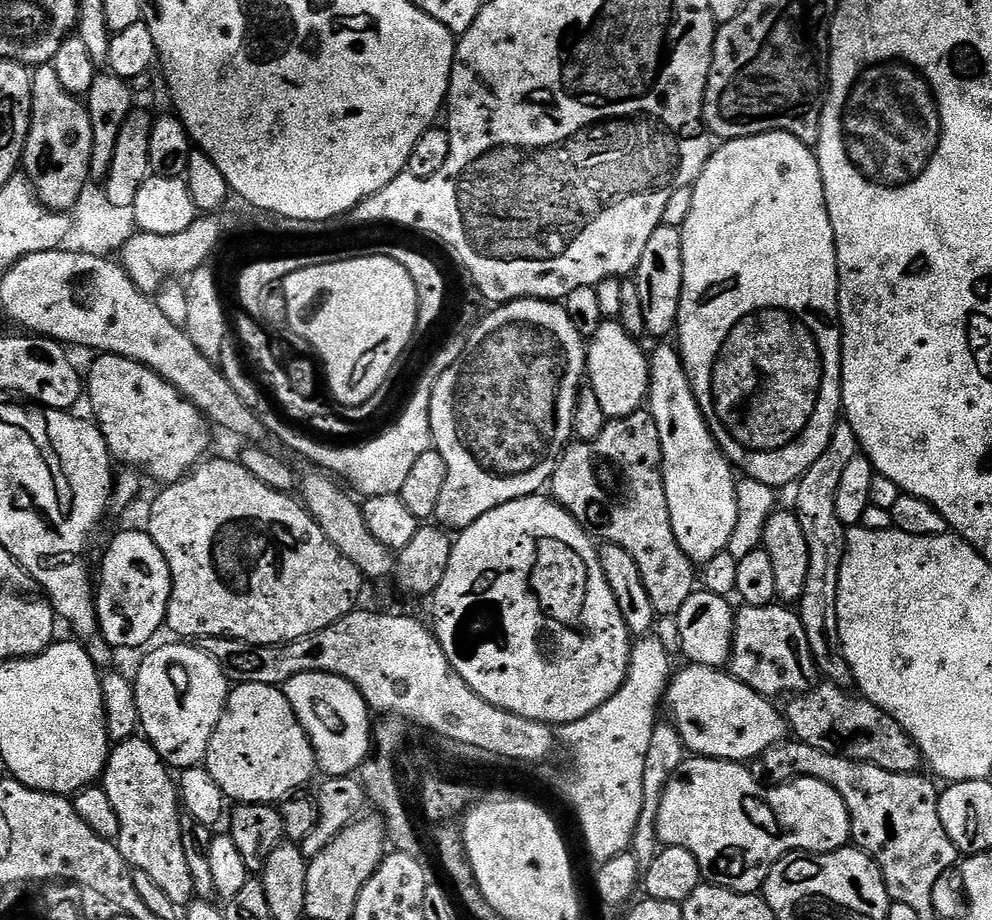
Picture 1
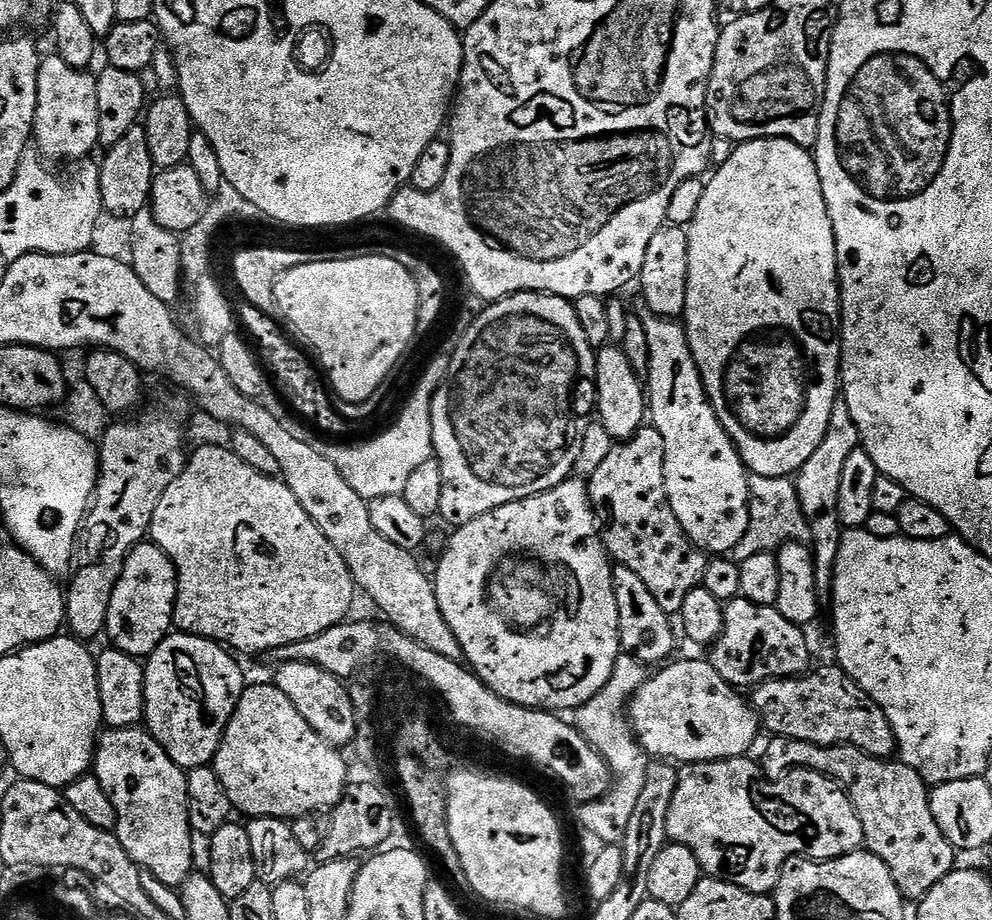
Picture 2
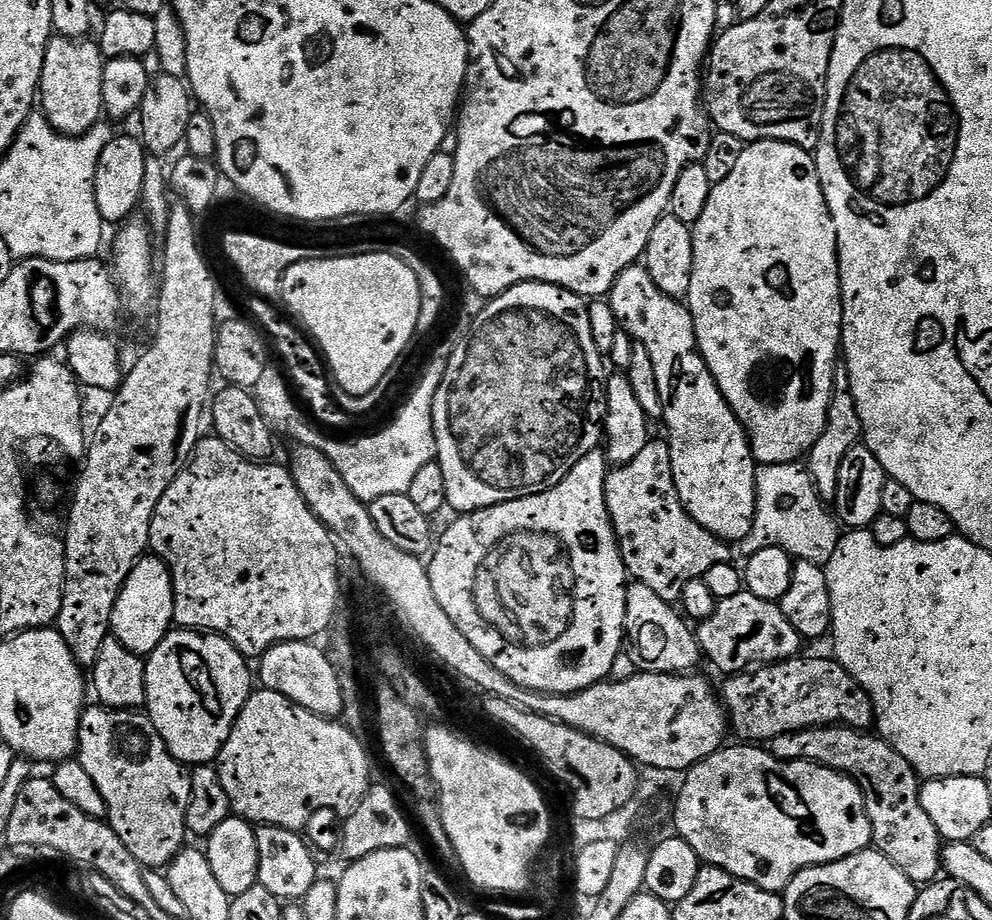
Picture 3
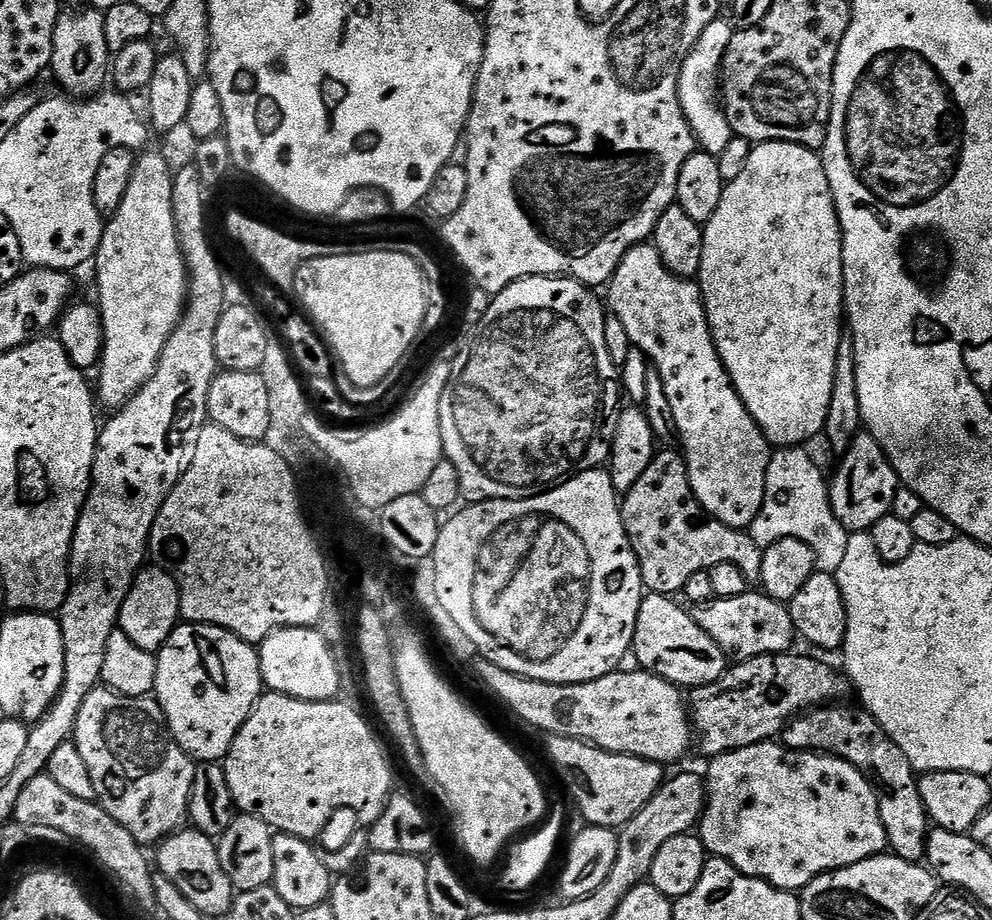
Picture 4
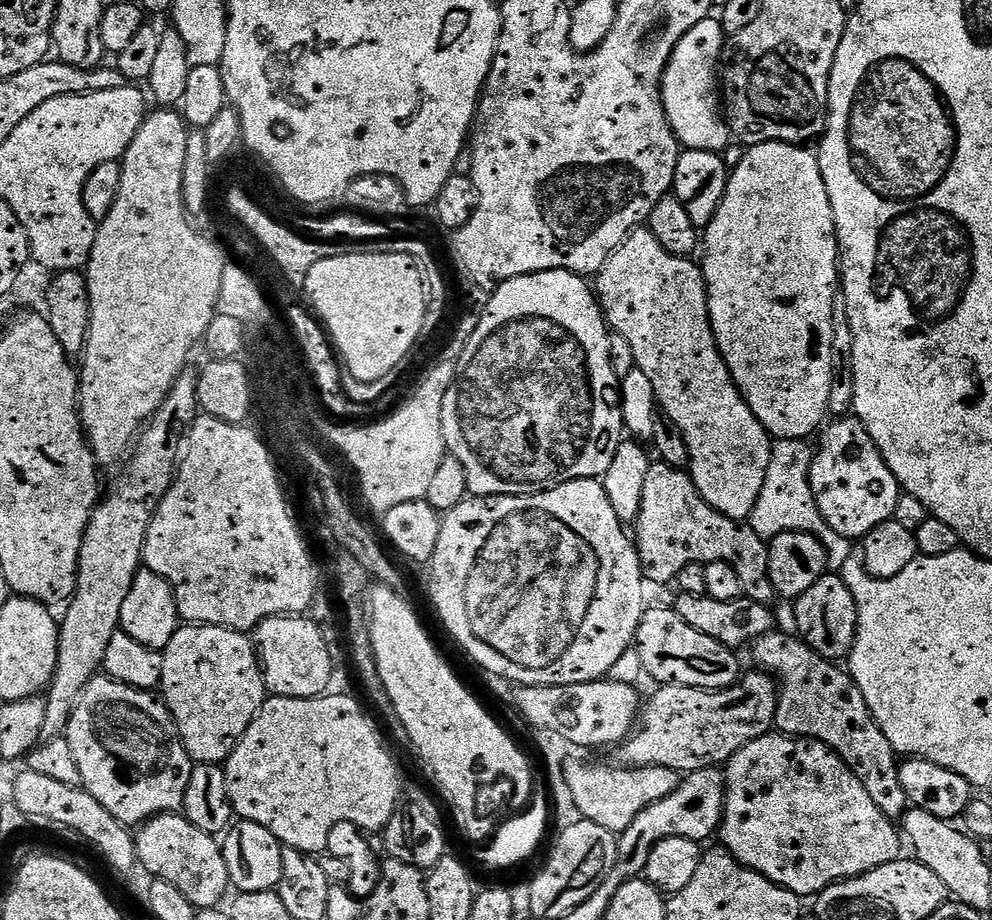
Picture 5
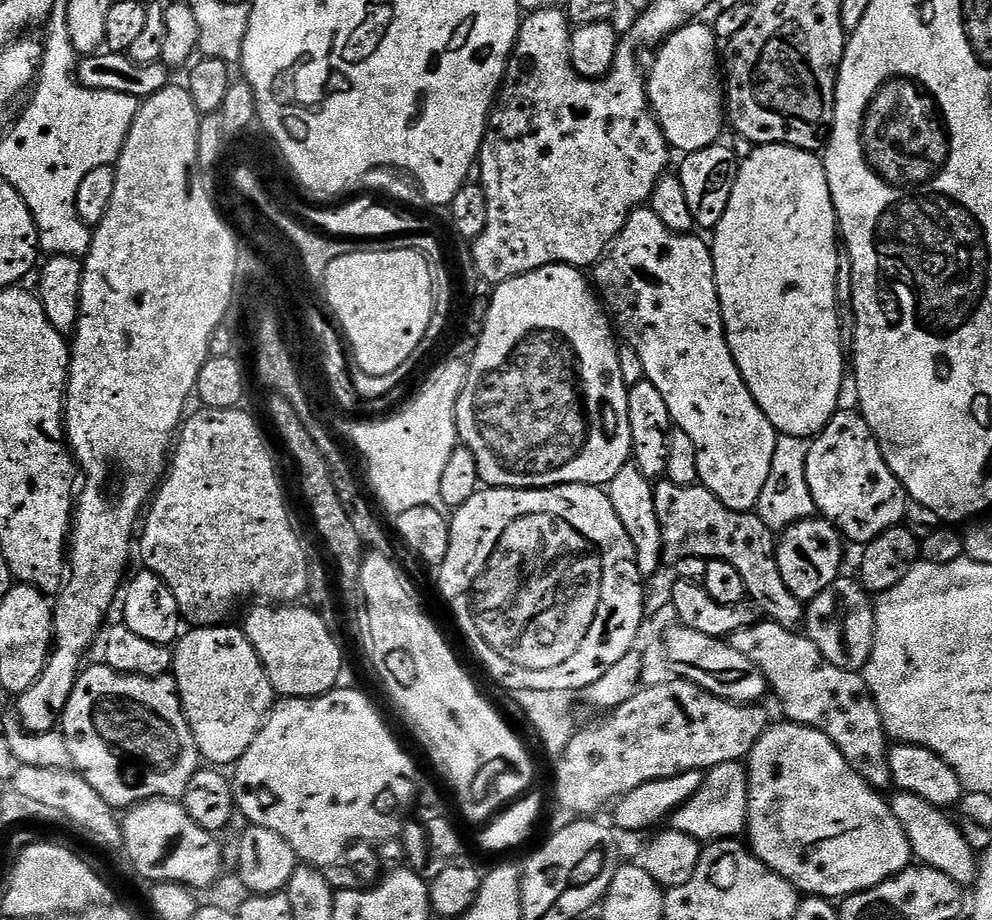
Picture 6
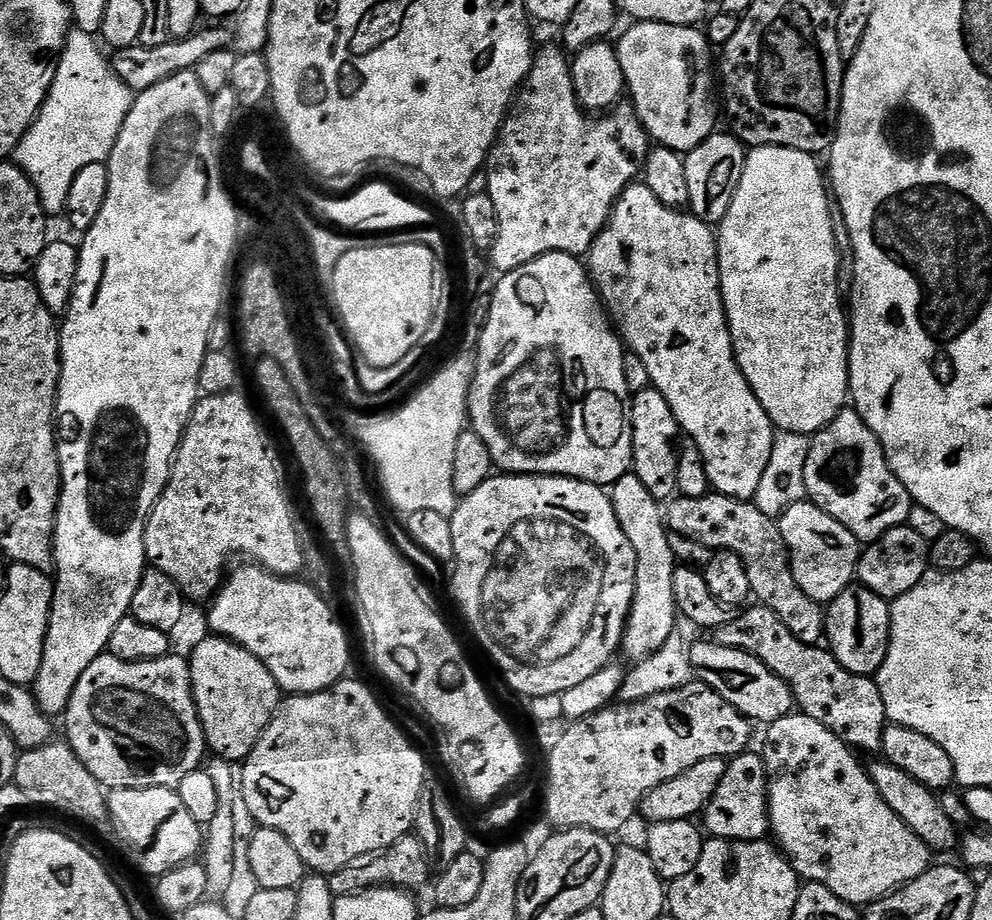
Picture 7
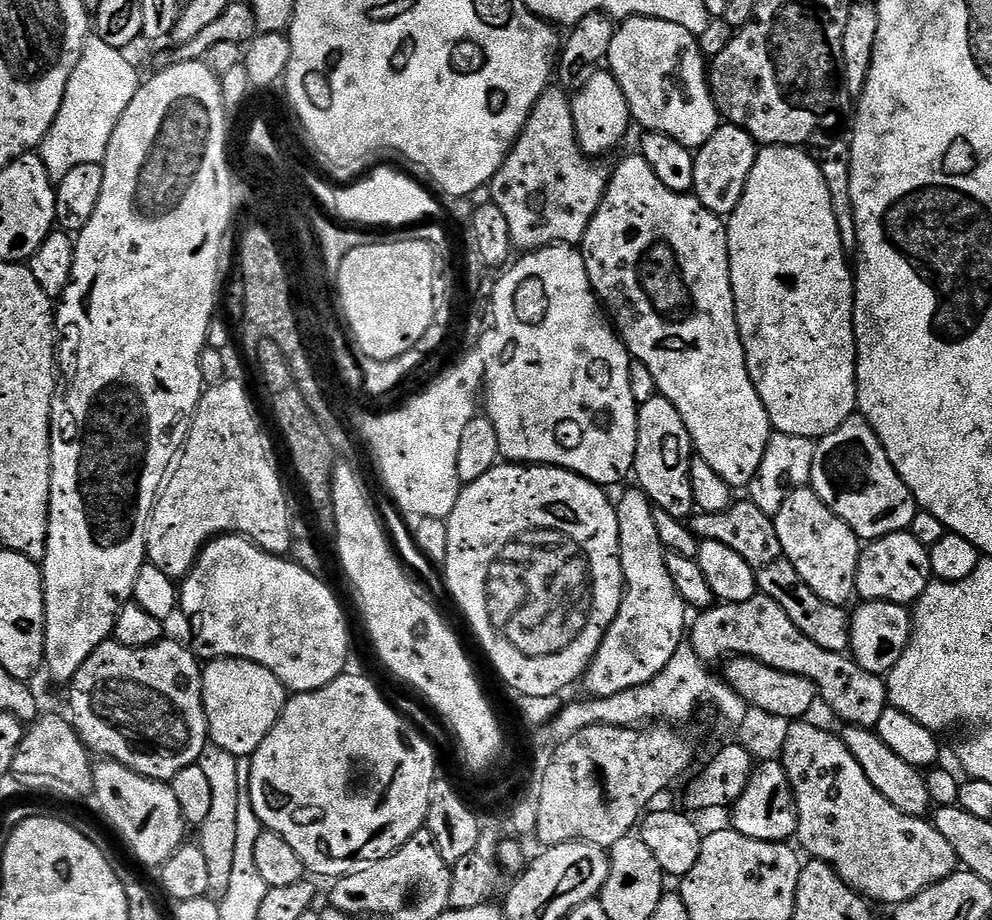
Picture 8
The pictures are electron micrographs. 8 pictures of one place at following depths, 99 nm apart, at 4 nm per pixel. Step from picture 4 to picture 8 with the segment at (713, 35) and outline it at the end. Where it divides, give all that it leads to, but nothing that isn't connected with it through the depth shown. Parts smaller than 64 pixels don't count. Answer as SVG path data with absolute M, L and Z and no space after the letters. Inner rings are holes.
M631 16L616 29L610 71L622 86L622 94L626 94L632 108L632 119L641 124L641 129L670 134L670 138L693 150L700 149L720 129L722 117L712 97L710 72L700 52L700 41L683 26Z

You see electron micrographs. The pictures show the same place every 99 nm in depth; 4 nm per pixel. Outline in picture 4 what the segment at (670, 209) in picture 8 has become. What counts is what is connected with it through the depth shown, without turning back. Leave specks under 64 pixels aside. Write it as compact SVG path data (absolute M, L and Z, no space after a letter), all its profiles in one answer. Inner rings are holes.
M645 242L636 244L625 254L622 258L622 262L616 267L616 273L614 273L612 279L608 281L606 291L608 291L606 304L610 309L611 315L616 316L618 322L622 322L622 326L626 326L626 334L630 338L633 349L638 352L643 352L645 357L650 361L651 367L662 378L662 386L666 390L666 402L670 402L670 410L674 414L678 444L679 447L684 447L684 452L682 451L682 464L688 474L688 485L692 488L692 499L698 501L700 507L703 508L705 513L711 516L712 519L722 522L731 528L741 530L751 529L754 518L762 510L762 498L764 497L770 445L758 425L754 422L752 415L746 410L746 406L740 401L740 396L736 393L734 386L730 382L728 371L722 366L720 355L717 354L716 347L712 341L712 331L708 325L708 315L704 313L704 299L700 296L699 283L693 282L691 279L683 276L675 276L671 270L664 265L656 248L652 247L651 243Z

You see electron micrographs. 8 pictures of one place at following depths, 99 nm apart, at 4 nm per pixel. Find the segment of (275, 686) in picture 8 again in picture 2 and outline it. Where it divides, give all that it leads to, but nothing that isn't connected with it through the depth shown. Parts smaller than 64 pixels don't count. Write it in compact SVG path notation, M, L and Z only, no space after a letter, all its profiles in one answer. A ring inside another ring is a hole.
M173 631L144 664L144 724L179 768L211 765L246 681L237 657L204 636Z

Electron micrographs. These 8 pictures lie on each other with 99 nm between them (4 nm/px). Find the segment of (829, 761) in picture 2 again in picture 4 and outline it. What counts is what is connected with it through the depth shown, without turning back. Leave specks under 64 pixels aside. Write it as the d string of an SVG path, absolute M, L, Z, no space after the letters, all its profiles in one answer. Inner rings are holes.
M821 706L789 720L780 731L779 743L795 752L823 752L850 762L850 766L854 766L868 779L868 785L876 793L876 805L891 855L913 862L923 861L930 821L916 785L916 769L910 766L906 754L898 750L895 742L868 711L860 706L844 707L848 706Z

